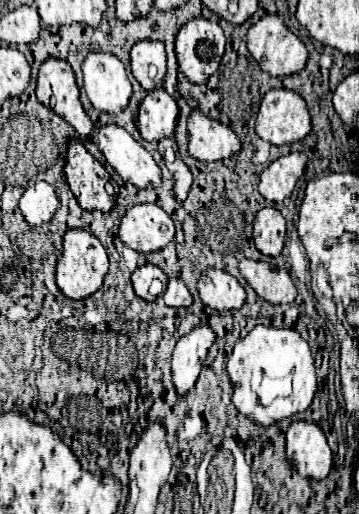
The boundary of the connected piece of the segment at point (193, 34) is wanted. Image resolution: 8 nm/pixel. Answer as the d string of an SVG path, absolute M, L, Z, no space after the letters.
M196 17L188 21L176 35L178 67L192 83L206 83L218 67L224 55L226 37L218 23Z

